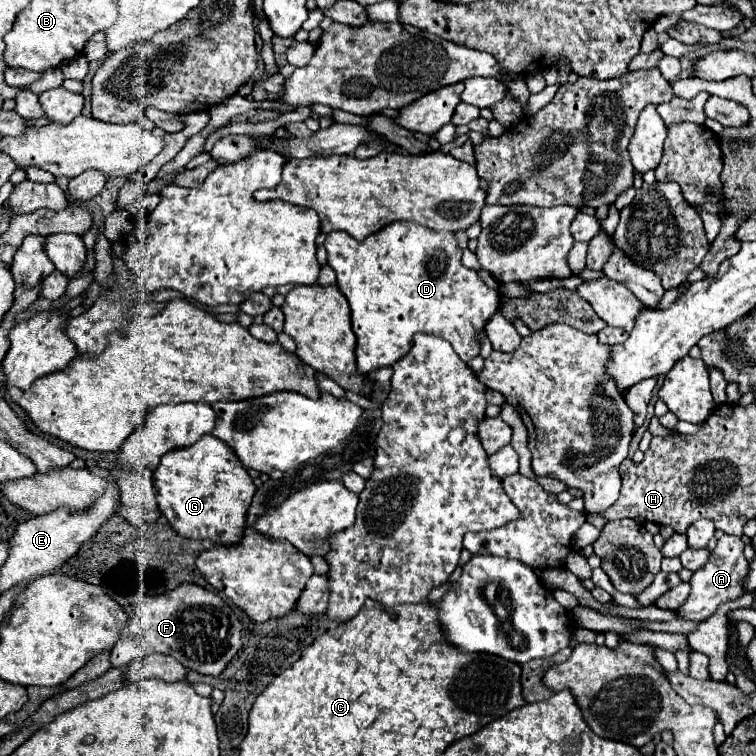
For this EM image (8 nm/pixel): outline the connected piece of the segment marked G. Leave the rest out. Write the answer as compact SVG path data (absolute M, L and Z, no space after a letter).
M202 436L192 448L168 452L154 470L156 500L168 524L186 538L212 540L214 544L238 544L246 528L246 512L256 492L246 468L216 436Z

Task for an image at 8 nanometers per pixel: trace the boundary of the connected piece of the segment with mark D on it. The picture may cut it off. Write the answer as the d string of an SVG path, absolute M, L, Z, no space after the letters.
M396 220L362 242L344 232L330 232L324 248L328 252L328 266L336 272L336 284L352 310L352 330L358 340L356 364L362 374L392 366L406 356L414 344L412 338L416 332L442 336L464 362L470 362L480 354L478 332L494 316L500 304L500 294L498 290L490 290L476 270L462 266L462 250L454 232L432 232L420 224Z

